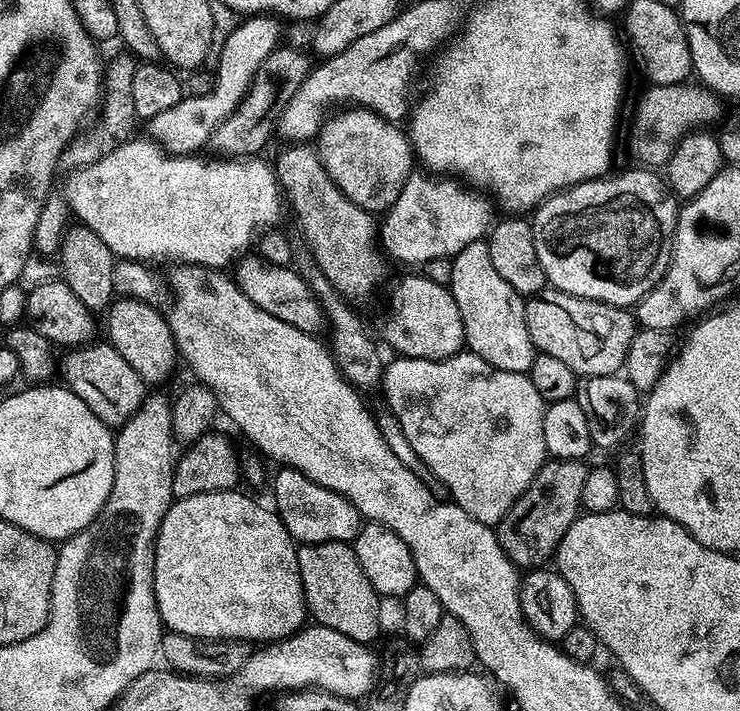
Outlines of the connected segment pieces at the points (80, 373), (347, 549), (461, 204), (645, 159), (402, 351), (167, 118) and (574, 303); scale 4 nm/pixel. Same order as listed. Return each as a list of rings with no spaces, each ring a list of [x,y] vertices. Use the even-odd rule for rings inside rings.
[[[93,342],[73,348],[65,356],[68,357],[62,360],[63,383],[78,394],[78,398],[82,398],[82,402],[86,402],[86,406],[90,406],[90,410],[94,410],[94,414],[98,414],[100,421],[109,428],[119,429],[142,406],[146,395],[144,379],[134,374],[130,362],[126,362],[112,344]]]
[[[342,542],[300,544],[296,553],[304,587],[304,602],[311,619],[330,630],[338,630],[338,634],[346,634],[346,638],[354,638],[354,642],[371,645],[372,639],[380,632],[382,600],[374,586],[370,586],[370,578],[362,574],[355,547]]]
[[[423,175],[409,176],[406,186],[402,186],[402,194],[398,194],[392,207],[383,213],[378,228],[385,251],[404,264],[416,266],[423,266],[430,258],[454,257],[470,246],[470,242],[484,240],[494,220],[484,198],[475,191],[465,190],[452,178]]]
[[[685,82],[682,84],[652,84],[640,96],[640,105],[636,108],[636,121],[632,124],[632,148],[641,165],[656,170],[667,165],[672,157],[672,150],[688,135],[689,132],[707,129],[720,116],[721,97],[711,88],[704,87],[699,82]]]
[[[422,274],[408,276],[392,294],[392,310],[384,326],[384,340],[401,357],[409,356],[415,360],[445,360],[455,356],[465,347],[462,314],[458,314],[458,302],[454,302],[451,287],[443,288],[438,282],[430,282]]]
[[[252,14],[241,19],[236,29],[226,38],[222,46],[219,64],[214,68],[216,85],[210,94],[204,97],[185,95],[184,99],[178,102],[170,110],[162,110],[152,120],[147,121],[147,135],[165,153],[174,156],[186,156],[199,153],[203,144],[207,145],[212,139],[212,132],[221,124],[226,117],[236,111],[258,66],[278,47],[276,40],[280,36],[281,21],[271,14]]]
[[[551,286],[545,287],[537,296],[527,297],[524,313],[526,330],[530,330],[530,342],[537,353],[545,352],[566,362],[566,366],[570,366],[570,370],[574,370],[580,378],[617,375],[623,369],[630,342],[638,330],[635,315],[628,308],[616,308],[612,304],[587,300],[584,296],[571,296]]]

